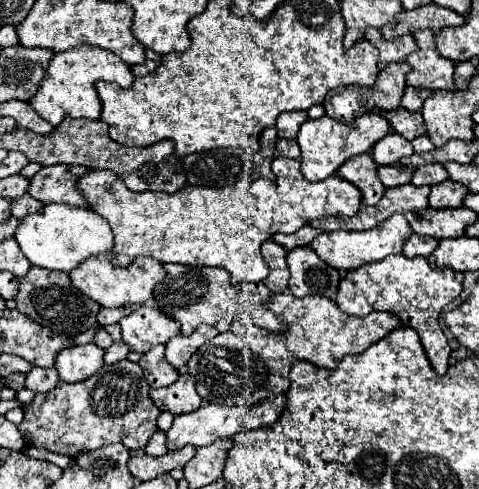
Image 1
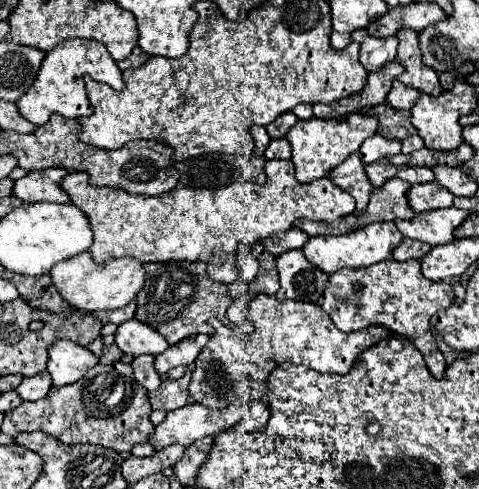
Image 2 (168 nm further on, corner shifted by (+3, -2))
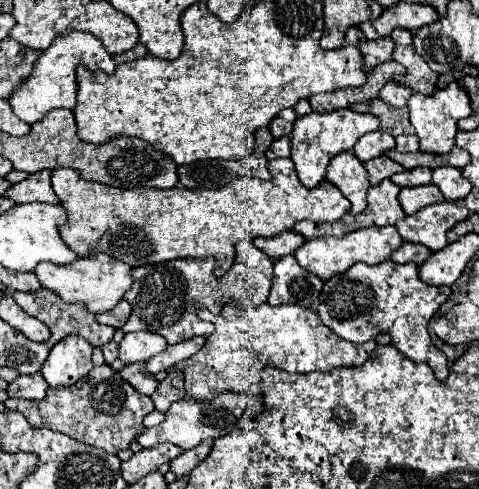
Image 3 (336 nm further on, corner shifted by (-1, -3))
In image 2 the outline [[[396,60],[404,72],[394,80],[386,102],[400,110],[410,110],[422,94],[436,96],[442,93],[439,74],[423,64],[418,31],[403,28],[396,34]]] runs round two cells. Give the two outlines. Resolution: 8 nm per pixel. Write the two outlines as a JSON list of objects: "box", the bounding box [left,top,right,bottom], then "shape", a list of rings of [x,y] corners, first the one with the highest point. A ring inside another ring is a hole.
[{"box":[396,28,442,96],"shape":[[[403,28],[396,34],[398,49],[396,60],[403,65],[404,72],[398,81],[422,94],[436,96],[442,93],[439,74],[423,64],[419,48],[418,31]]]},{"box":[386,79,422,110],"shape":[[[396,79],[387,95],[386,102],[395,109],[410,110],[421,95],[422,93],[420,91],[417,91],[413,89],[413,87],[409,87]]]}]

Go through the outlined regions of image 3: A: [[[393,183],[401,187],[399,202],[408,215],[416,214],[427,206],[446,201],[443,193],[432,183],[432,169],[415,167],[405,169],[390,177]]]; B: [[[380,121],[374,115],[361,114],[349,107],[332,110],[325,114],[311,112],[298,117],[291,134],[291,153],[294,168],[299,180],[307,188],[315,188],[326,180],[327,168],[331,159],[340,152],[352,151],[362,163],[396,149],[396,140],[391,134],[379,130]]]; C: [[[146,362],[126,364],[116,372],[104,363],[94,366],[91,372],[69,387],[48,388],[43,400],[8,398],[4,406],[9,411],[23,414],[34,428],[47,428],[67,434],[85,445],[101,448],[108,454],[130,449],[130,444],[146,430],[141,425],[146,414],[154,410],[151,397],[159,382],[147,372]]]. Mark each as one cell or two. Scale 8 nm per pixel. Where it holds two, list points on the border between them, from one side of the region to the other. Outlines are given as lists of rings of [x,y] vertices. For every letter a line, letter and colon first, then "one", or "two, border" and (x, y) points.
A: two, border (432, 183), (403, 186), (401, 188)
B: two, border (378, 130), (376, 129), (363, 135), (351, 148), (352, 150)
C: two, border (120, 372), (119, 374), (138, 391), (149, 396)

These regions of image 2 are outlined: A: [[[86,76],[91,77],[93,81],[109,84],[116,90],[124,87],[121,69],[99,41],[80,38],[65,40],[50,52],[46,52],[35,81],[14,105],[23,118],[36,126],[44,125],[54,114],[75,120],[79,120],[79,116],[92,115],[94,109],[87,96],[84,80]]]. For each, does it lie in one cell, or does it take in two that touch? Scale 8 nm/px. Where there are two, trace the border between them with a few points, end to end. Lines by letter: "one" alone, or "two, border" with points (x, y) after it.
A: one

